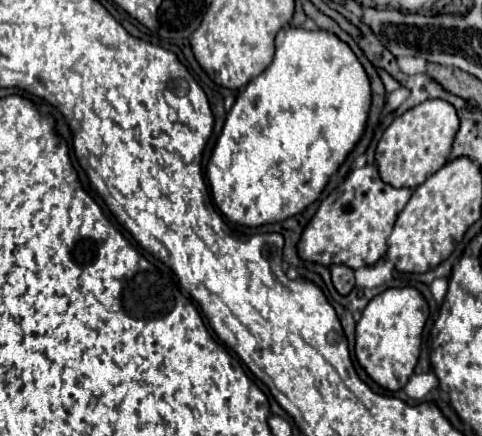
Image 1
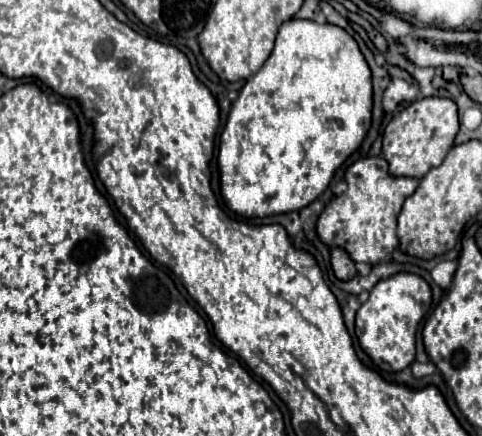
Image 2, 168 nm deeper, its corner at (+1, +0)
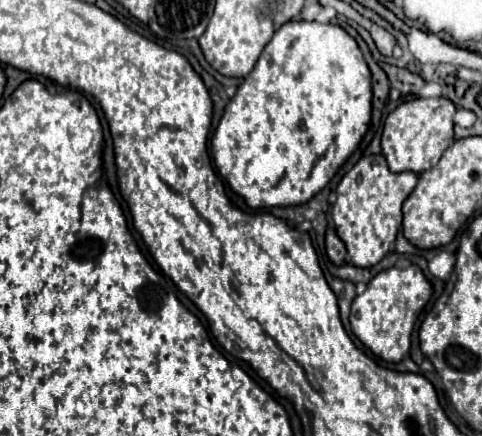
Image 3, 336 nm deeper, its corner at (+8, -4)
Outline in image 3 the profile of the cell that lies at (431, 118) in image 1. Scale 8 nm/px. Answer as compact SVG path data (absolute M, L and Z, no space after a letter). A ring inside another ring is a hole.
M418 97L398 105L386 117L384 133L382 133L382 151L390 171L422 173L434 167L442 157L442 153L454 141L454 113L456 113L456 105L446 97L436 97L436 99Z

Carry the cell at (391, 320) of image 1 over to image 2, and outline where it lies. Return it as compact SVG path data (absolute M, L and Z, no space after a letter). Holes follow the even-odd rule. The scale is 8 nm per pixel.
M397 273L379 281L369 299L359 307L355 321L355 335L361 349L385 373L399 373L415 361L415 335L421 319L431 307L431 289L419 275Z

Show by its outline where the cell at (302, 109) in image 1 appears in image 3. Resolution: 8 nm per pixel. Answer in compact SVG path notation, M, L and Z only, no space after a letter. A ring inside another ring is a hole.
M288 21L280 29L276 29L274 37L264 47L258 63L254 65L250 75L240 83L234 99L226 105L226 111L220 119L220 125L216 127L212 141L210 141L214 165L216 165L218 173L226 179L230 189L236 191L240 197L244 197L244 201L254 209L258 209L258 207L288 207L288 205L306 203L308 199L312 199L316 193L320 193L328 185L328 181L336 175L336 171L344 165L344 161L354 153L354 149L362 141L364 133L368 131L370 111L372 111L372 75L370 75L370 69L364 61L364 55L362 55L358 43L354 41L354 37L348 31L344 31L342 27L330 25L330 23L322 25L316 21Z

